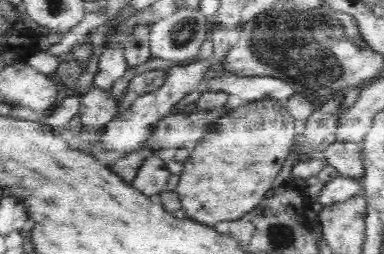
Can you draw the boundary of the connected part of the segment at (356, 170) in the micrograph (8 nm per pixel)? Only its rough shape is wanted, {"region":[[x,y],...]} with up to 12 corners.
{"region":[[334,141],[324,151],[340,176],[362,179],[362,144]]}

